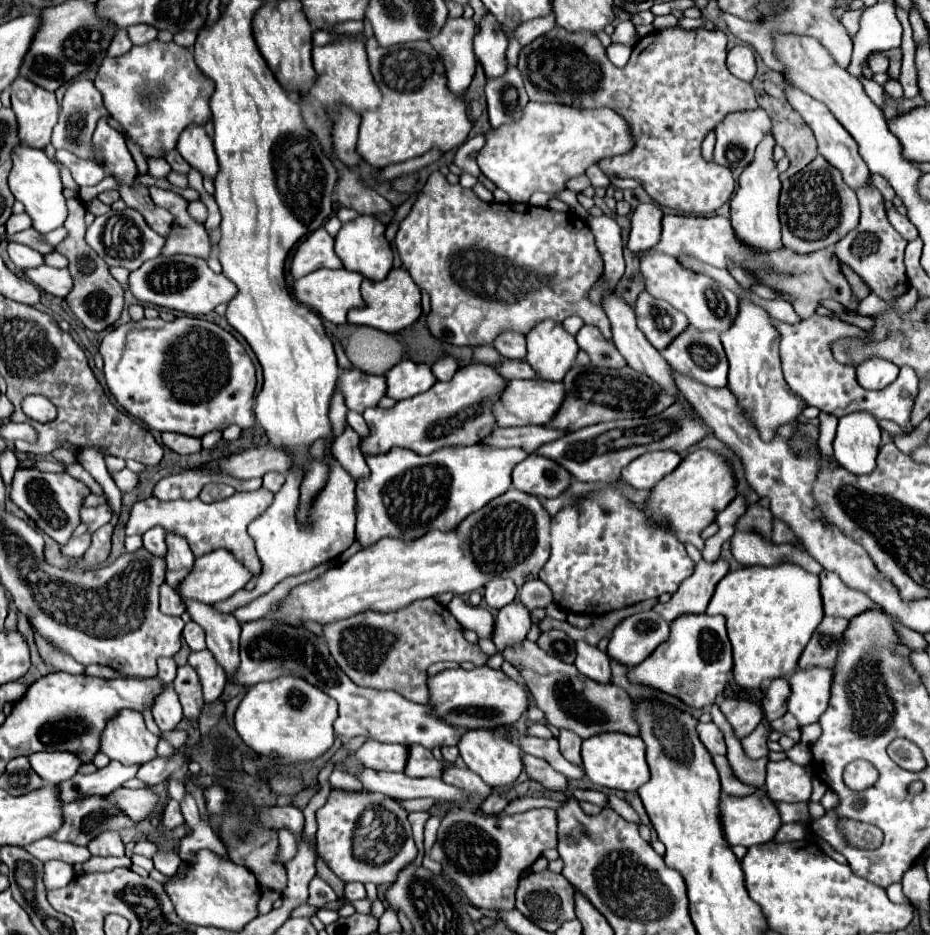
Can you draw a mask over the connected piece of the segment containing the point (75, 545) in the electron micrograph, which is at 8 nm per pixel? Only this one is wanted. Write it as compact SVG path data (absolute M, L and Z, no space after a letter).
M85 532L83 536L75 536L75 538L71 538L71 540L61 548L61 552L63 552L65 556L81 558L81 556L87 552L89 544L91 544L91 532Z

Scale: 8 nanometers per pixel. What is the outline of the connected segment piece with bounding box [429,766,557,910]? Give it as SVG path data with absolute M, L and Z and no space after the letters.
M453 766L445 770L443 780L447 784L457 784L457 788L465 788L465 792L477 792L477 800L469 800L469 804L459 804L459 806L451 804L449 812L441 818L437 840L429 854L431 860L441 864L445 880L449 878L449 882L453 882L473 906L490 910L515 908L517 882L523 870L527 870L547 848L557 846L557 812L551 808L533 808L513 816L483 816L481 804L491 794L491 788L475 772L471 772L469 768Z

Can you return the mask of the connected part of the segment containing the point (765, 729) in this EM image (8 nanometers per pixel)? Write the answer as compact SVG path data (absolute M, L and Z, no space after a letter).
M761 722L761 724L753 730L753 734L749 734L749 736L745 736L745 738L741 740L745 754L747 754L751 760L757 760L757 758L769 754L767 736L769 736L769 726L767 726L767 722Z

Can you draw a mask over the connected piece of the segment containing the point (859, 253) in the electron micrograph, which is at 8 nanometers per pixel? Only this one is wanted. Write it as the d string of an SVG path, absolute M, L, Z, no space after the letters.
M869 184L869 188L857 190L857 198L861 208L859 226L853 232L849 232L845 238L841 238L833 250L843 264L851 266L865 280L865 284L873 294L881 296L883 300L895 300L897 296L905 294L909 288L905 276L905 264L903 264L903 250L907 242L901 240L901 236L897 236L893 226L889 224L883 206L883 196L875 186Z

